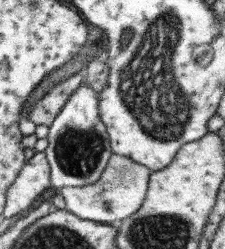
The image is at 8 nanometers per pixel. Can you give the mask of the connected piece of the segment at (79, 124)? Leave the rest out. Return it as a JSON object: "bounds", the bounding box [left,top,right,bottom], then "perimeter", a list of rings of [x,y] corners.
{"bounds":[43,83,112,187],"perimeter":[[[83,83],[68,98],[65,107],[56,116],[49,127],[48,146],[43,151],[49,163],[52,187],[82,187],[96,183],[102,171],[108,165],[112,148],[106,124],[102,122],[99,109],[98,92]]]}

